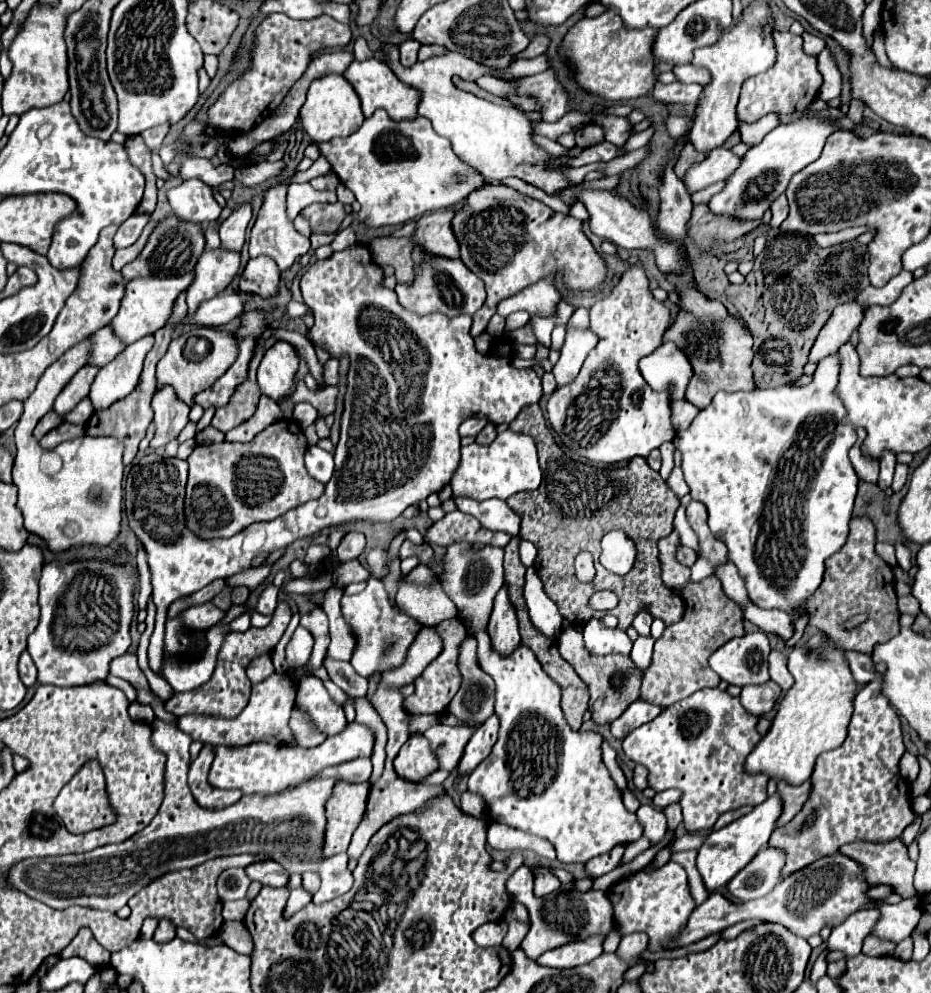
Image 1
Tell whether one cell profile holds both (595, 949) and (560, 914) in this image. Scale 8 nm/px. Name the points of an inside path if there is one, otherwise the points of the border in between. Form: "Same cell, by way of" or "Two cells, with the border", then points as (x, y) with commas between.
Two cells, with the border (536, 960), (547, 950), (554, 950), (571, 942), (585, 941), (593, 936), (600, 936), (604, 939)

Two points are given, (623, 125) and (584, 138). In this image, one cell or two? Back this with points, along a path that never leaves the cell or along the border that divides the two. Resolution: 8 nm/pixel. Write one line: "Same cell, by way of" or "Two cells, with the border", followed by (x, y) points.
Two cells, with the border (593, 122), (604, 127), (605, 141)

